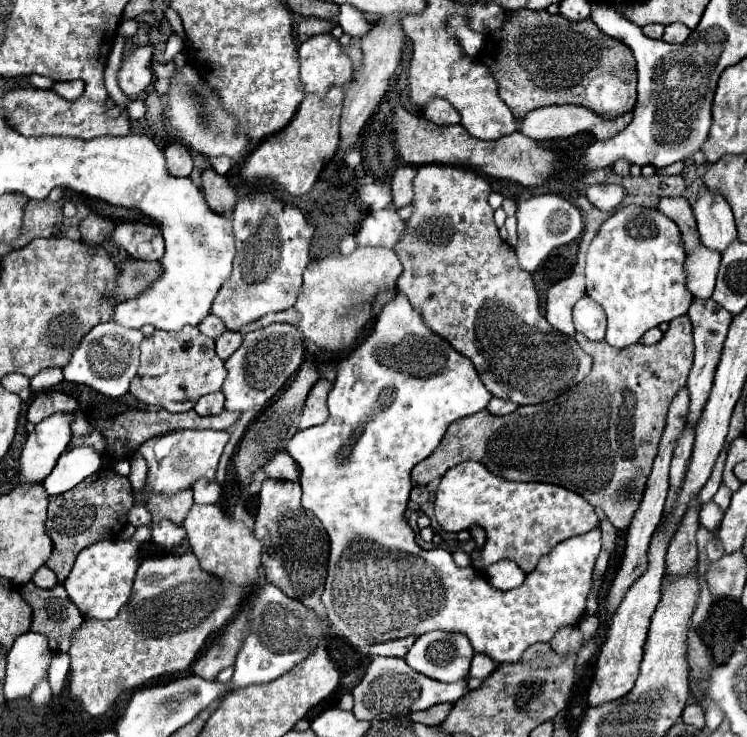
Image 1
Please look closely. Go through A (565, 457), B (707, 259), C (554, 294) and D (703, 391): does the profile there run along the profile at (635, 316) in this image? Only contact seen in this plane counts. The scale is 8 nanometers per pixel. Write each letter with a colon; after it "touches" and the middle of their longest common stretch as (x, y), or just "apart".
A: touches (619, 348)
B: touches (686, 278)
C: touches (585, 284)
D: touches (689, 305)

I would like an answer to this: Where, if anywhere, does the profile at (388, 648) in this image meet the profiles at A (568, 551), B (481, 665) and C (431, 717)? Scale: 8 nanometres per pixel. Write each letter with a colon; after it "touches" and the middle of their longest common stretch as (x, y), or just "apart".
A: touches (394, 638)
B: apart
C: apart

